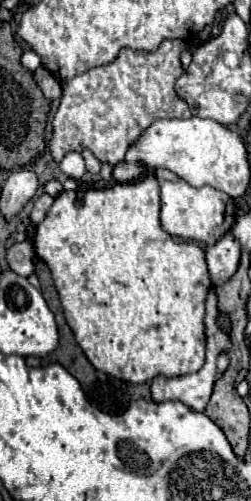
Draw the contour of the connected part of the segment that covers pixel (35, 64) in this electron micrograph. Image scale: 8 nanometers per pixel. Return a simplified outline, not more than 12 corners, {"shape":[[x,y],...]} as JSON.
{"shape":[[24,51],[22,67],[36,71],[40,57],[34,51]]}

